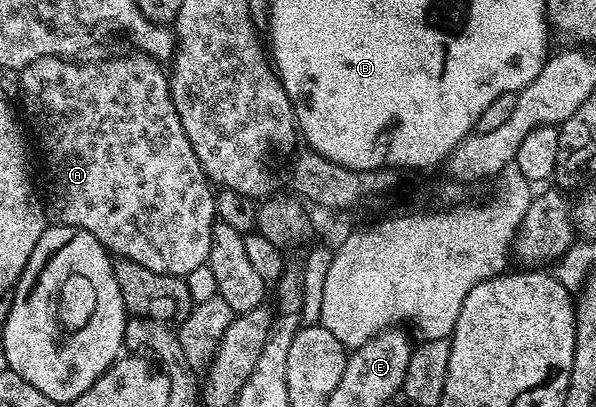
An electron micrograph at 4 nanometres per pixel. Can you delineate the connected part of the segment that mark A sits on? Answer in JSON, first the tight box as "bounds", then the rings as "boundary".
{"bounds":[20,49,218,277],"boundary":[[[133,49],[130,55],[113,55],[110,59],[97,59],[94,63],[77,63],[81,61],[74,61],[72,58],[58,57],[56,55],[42,55],[33,60],[31,63],[24,64],[23,70],[20,72],[21,75],[21,107],[25,110],[25,115],[29,118],[29,127],[33,130],[33,135],[37,138],[37,143],[41,146],[41,151],[45,154],[45,167],[49,170],[49,195],[53,198],[53,211],[51,207],[51,215],[53,215],[58,224],[62,227],[82,227],[87,233],[91,233],[101,244],[105,247],[106,251],[109,252],[110,256],[120,257],[122,260],[134,263],[140,267],[146,267],[151,269],[155,273],[163,273],[164,275],[180,275],[182,277],[189,277],[192,271],[197,271],[206,266],[209,261],[209,254],[211,253],[211,241],[213,240],[213,225],[215,220],[218,218],[217,213],[217,202],[215,198],[214,188],[211,186],[211,180],[206,175],[205,170],[201,167],[199,157],[195,157],[195,149],[191,149],[191,141],[187,141],[187,133],[183,133],[183,125],[179,121],[179,113],[175,109],[173,104],[173,92],[169,90],[169,75],[167,74],[160,62],[155,59],[152,55],[146,54],[145,52]]]}

